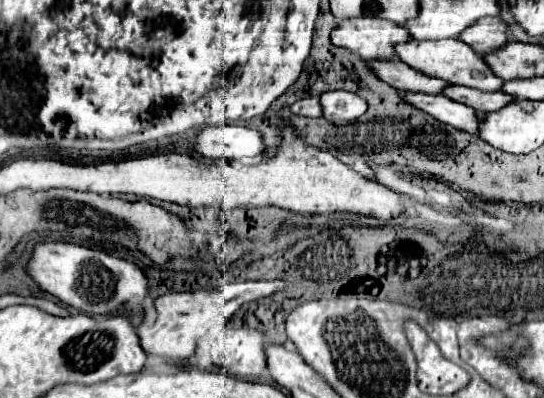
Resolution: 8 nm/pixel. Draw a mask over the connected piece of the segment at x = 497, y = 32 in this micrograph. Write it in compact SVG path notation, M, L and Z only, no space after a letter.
M480 19L474 23L474 27L466 27L458 39L462 39L462 43L470 45L480 55L490 53L506 45L506 25L500 23L500 19Z

